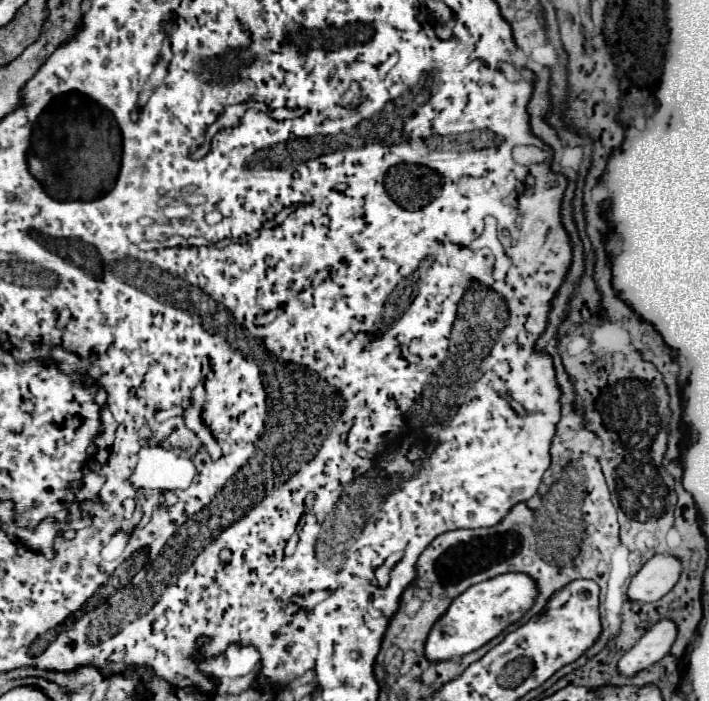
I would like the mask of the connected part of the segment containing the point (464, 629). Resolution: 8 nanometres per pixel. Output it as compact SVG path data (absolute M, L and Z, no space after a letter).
M506 573L490 581L472 585L452 601L450 609L446 609L446 613L434 623L434 629L430 629L430 637L424 645L426 659L434 663L450 661L480 649L482 645L498 637L510 623L518 621L532 607L536 595L536 583L522 573Z

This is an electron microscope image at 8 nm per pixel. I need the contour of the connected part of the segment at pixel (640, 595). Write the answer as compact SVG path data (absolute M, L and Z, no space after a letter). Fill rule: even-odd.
M654 555L632 579L628 599L638 603L654 603L662 599L680 577L680 561L672 555Z

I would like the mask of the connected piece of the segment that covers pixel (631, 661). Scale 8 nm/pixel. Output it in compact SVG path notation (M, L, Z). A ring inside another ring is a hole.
M658 621L654 627L650 627L640 641L626 651L618 661L618 671L624 677L634 677L638 671L658 663L676 641L676 625L672 621Z

